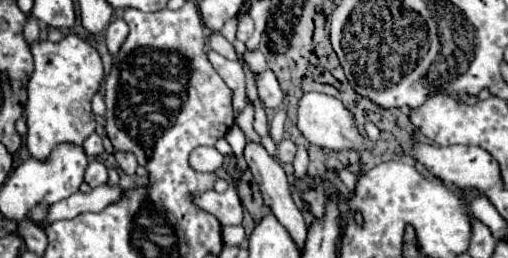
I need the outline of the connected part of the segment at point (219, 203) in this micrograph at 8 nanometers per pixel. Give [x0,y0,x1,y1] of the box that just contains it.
[193,166,243,226]

